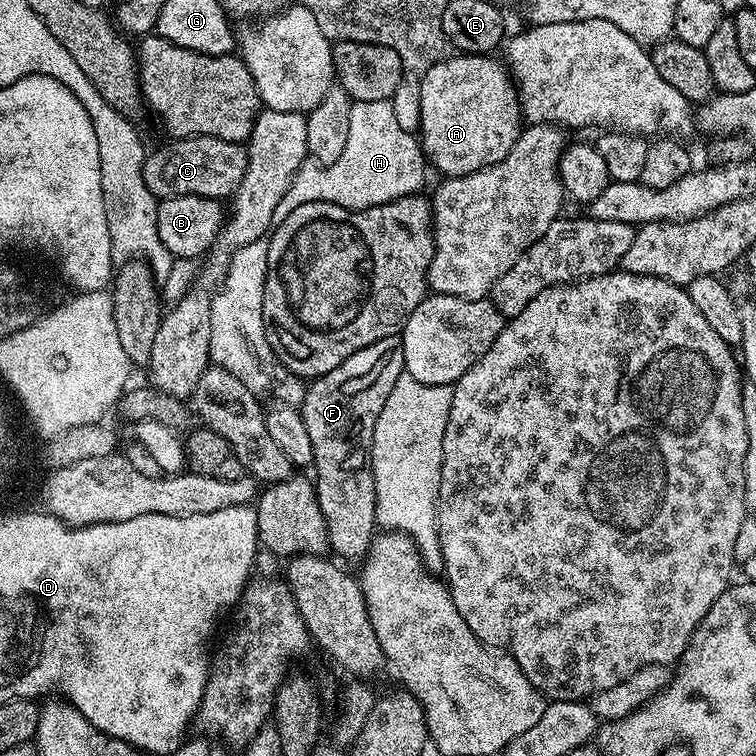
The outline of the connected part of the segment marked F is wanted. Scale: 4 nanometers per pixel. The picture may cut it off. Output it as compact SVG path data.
M382 338L382 342L366 346L358 354L350 354L342 366L330 370L330 374L315 377L304 389L302 415L306 434L312 439L311 467L320 471L318 495L322 514L328 520L328 542L341 561L363 561L369 547L377 535L376 483L370 463L370 449L374 438L376 416L382 414L382 402L386 399L392 384L404 372L404 345L393 338Z

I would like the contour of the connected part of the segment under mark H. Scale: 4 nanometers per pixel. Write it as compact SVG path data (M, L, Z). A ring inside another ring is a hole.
M391 100L355 102L350 110L350 135L346 137L342 158L323 166L315 162L304 163L290 182L290 190L282 194L282 202L278 202L280 212L274 214L285 216L284 212L306 206L304 200L296 200L296 192L308 196L308 202L330 202L353 210L376 208L403 196L417 195L423 189L420 187L424 184L424 168L426 157L420 141L413 133L398 126Z

